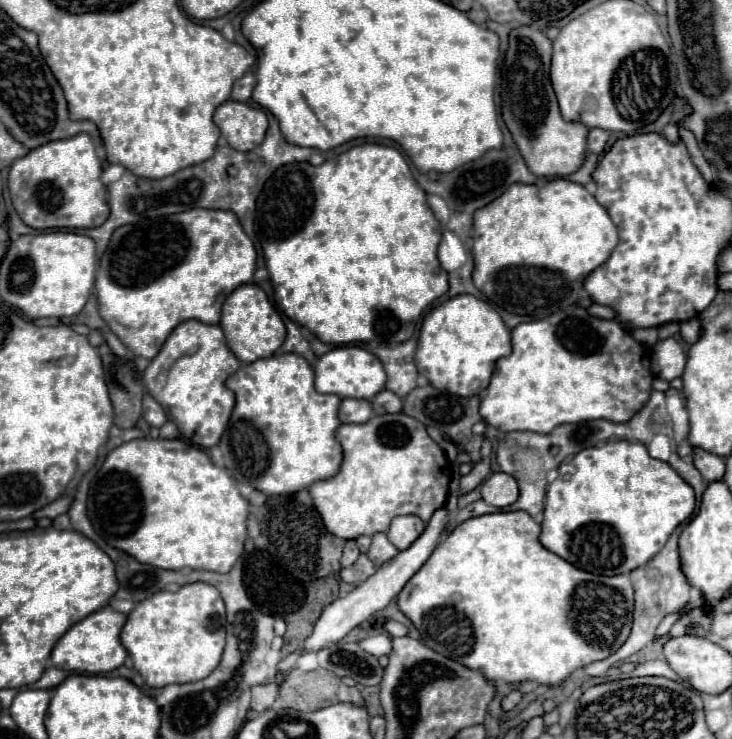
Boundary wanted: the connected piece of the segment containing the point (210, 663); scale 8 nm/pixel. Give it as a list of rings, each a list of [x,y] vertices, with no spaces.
[[[195,582],[181,586],[179,592],[157,592],[139,602],[127,616],[121,642],[127,648],[135,670],[151,688],[187,684],[207,678],[225,648],[225,606],[219,590],[211,584]]]

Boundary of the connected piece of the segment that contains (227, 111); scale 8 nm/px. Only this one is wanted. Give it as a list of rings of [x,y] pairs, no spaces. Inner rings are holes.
[[[223,102],[215,110],[213,120],[229,146],[243,152],[257,148],[267,132],[267,114],[245,102]]]

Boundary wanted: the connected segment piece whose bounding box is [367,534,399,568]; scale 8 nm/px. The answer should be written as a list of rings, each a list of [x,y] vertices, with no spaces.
[[[375,534],[373,536],[373,542],[371,542],[371,548],[367,552],[369,560],[375,564],[375,568],[379,568],[383,562],[391,560],[399,550],[387,540],[385,534]]]

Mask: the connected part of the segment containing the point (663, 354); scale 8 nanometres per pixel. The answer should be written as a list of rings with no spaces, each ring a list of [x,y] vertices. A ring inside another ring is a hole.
[[[675,338],[659,340],[653,346],[651,370],[657,378],[663,378],[667,382],[671,382],[673,378],[679,378],[685,370],[685,362],[687,362],[687,356]]]

